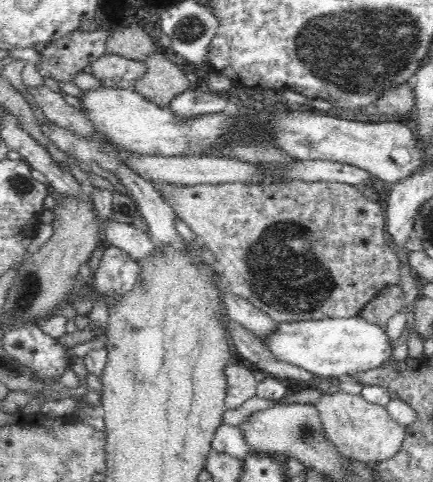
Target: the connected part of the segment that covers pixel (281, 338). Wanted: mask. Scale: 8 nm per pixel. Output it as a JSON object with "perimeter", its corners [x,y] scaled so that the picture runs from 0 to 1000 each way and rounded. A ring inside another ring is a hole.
{"perimeter":[[[831,654],[781,662],[640,668],[635,685],[605,705],[607,714],[621,724],[624,734],[637,745],[684,757],[730,780],[755,784],[801,786],[815,776],[827,778],[834,772],[887,759],[887,749],[896,749],[901,741],[908,741],[905,707],[896,703],[889,680],[845,666]]]}

